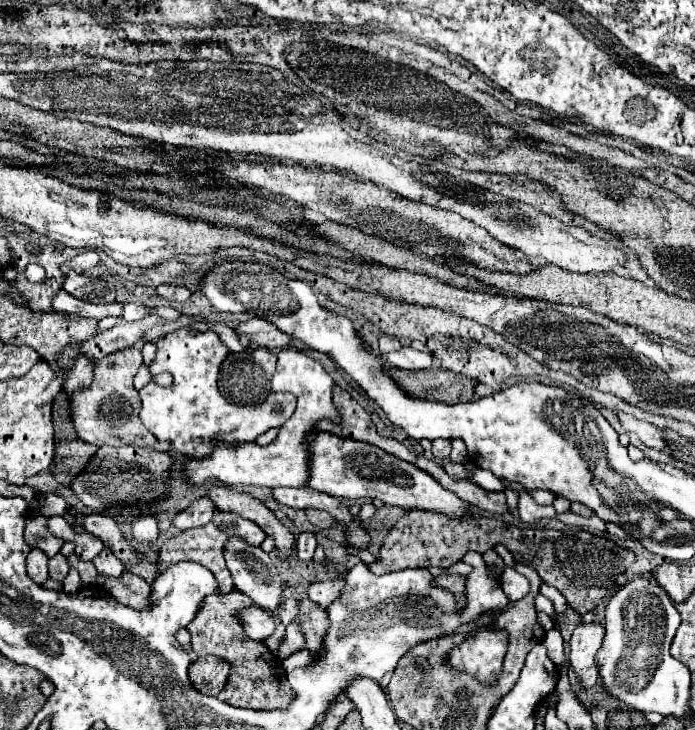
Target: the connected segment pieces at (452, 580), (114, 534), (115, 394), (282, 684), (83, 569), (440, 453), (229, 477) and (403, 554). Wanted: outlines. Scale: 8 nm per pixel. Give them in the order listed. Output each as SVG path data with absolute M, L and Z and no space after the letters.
M439 575L433 579L433 583L449 593L453 593L457 607L465 607L467 605L467 595L465 595L465 585L467 585L467 577L465 575Z
M65 513L63 519L67 519L67 523L73 523L73 525L83 525L89 533L93 533L95 537L99 537L107 547L115 549L115 555L119 555L119 559L123 563L131 561L135 563L137 561L137 555L135 551L131 549L129 541L123 537L123 533L119 531L117 523L107 517L107 515L101 515L101 513L87 513L87 515L73 515L73 513Z
M139 347L123 349L117 353L111 353L97 361L95 365L95 379L91 387L83 389L81 395L71 395L71 417L77 429L79 439L95 445L95 447L143 447L153 451L171 451L171 443L159 443L151 431L147 431L139 419L139 407L141 399L137 395L137 389L133 387L135 371L141 367L143 357Z
M231 591L225 595L209 595L205 599L203 609L187 625L187 631L191 633L191 647L197 655L221 655L231 663L229 681L217 695L221 701L245 709L283 709L291 699L291 687L285 669L281 667L281 661L277 669L273 653L261 641L249 639L237 617L237 611L249 605L251 599L247 599L247 595L243 595L241 591Z
M69 555L69 557L67 557L67 563L69 563L69 567L73 567L73 569L79 571L83 587L93 587L93 585L95 585L97 571L95 571L95 565L93 565L91 561L81 561L81 559L77 559L75 555Z
M435 439L431 451L433 451L433 455L435 455L437 459L445 459L445 457L449 457L449 453L451 453L451 441L449 441L449 439Z
M281 349L277 361L277 371L273 375L271 387L273 391L289 391L297 397L297 409L291 419L279 429L277 439L261 447L255 441L251 443L223 443L213 441L211 455L201 457L185 457L187 463L183 467L185 481L191 487L203 487L207 481L223 481L229 487L245 487L245 485L259 485L259 487L301 487L307 479L307 451L303 445L305 433L315 429L315 421L329 417L339 421L335 407L331 403L331 387L333 379L325 373L325 369L311 357L295 349Z
M413 509L393 525L393 531L383 541L379 563L369 565L369 569L375 575L409 567L447 569L453 563L461 561L467 551L473 549L485 553L497 543L503 543L511 551L511 555L515 555L515 559L535 567L541 579L547 585L559 589L561 595L567 599L569 607L575 609L579 615L593 611L605 599L605 591L617 585L617 579L625 573L625 569L635 563L635 553L631 549L619 547L615 541L603 535L591 535L587 531L519 531L519 527L509 525L497 517L469 515L463 519L449 519L439 513Z

